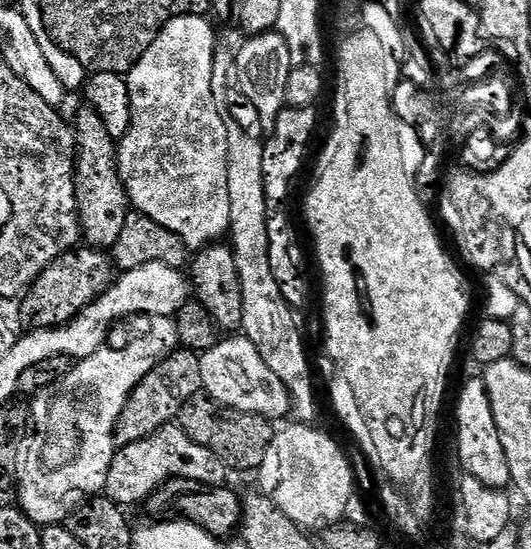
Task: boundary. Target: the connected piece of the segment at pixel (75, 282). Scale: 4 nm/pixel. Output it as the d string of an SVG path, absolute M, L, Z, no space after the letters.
M90 247L78 248L59 257L28 290L21 301L24 318L29 319L33 315L38 315L44 326L66 325L85 306L91 305L101 296L116 276L117 268L108 252Z

